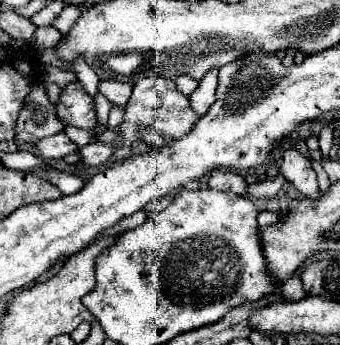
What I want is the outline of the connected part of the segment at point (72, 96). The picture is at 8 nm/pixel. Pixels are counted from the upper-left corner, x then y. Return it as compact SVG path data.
M79 80L65 86L59 94L59 100L55 104L57 116L65 126L75 126L81 130L97 132L97 114L93 106L93 98L85 92L83 84Z

